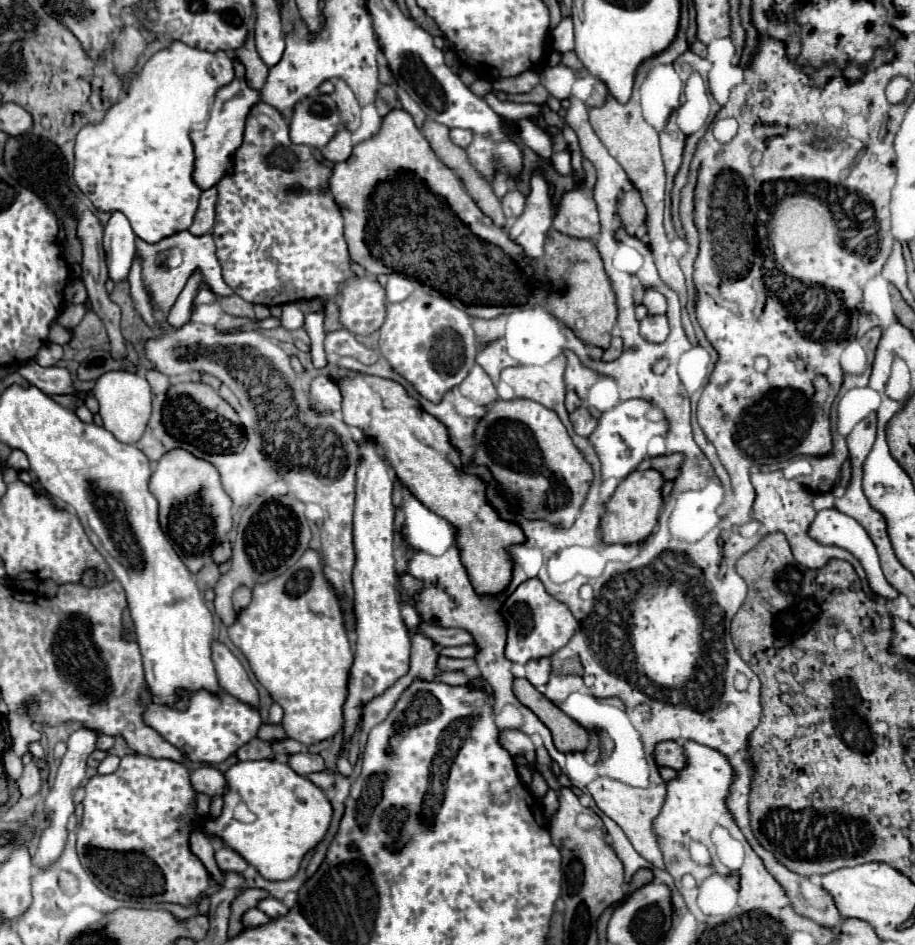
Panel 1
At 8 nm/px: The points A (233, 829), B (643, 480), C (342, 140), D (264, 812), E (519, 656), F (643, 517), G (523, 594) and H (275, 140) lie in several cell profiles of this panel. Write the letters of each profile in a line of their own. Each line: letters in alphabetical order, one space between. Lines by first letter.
A D
B F
C
E G
H

